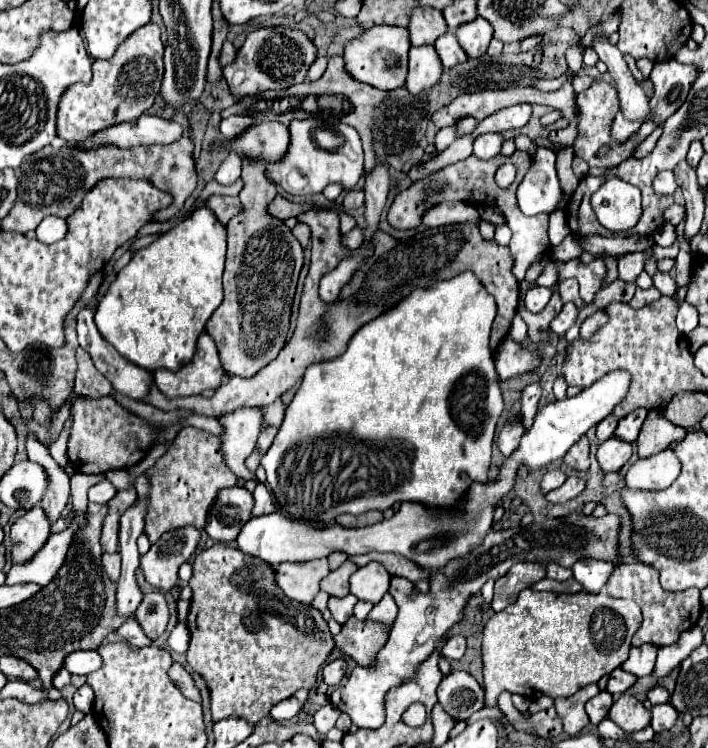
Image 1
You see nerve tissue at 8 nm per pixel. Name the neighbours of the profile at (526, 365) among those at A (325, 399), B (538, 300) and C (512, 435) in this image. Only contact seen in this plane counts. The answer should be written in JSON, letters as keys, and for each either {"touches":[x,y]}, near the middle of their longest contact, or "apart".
{"A":{"touches":[495,368]},"B":"apart","C":"apart"}

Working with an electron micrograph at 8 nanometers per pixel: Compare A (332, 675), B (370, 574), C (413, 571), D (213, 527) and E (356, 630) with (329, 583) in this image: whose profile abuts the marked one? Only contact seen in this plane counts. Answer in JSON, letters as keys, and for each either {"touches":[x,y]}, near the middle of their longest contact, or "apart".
{"A":"apart","B":{"touches":[349,578]},"C":{"touches":[353,563]},"D":"apart","E":"apart"}

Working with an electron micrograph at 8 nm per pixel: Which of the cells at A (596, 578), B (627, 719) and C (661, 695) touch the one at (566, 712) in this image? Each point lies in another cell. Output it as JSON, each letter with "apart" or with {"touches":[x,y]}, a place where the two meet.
{"A":"apart","B":"apart","C":"apart"}

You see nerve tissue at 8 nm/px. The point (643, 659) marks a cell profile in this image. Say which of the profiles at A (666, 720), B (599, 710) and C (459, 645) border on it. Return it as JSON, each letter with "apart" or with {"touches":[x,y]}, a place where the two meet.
{"A":"apart","B":"apart","C":"apart"}

